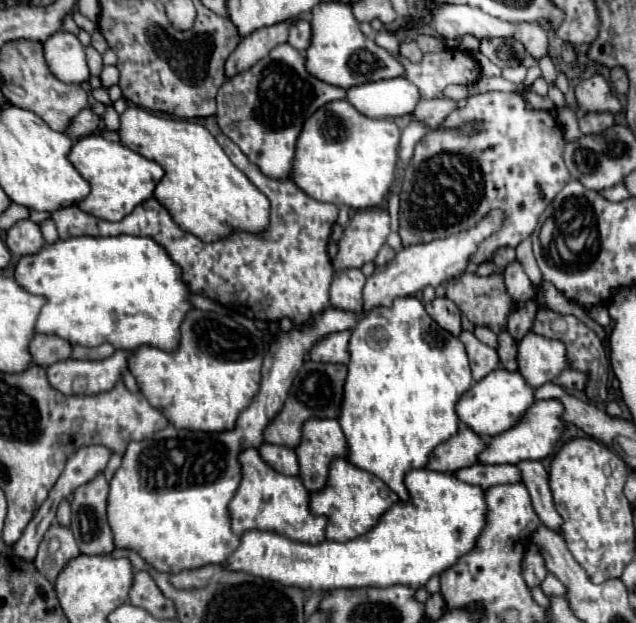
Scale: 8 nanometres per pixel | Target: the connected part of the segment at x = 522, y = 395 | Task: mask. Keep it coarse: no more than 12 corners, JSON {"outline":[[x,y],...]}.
{"outline":[[512,371],[476,381],[456,405],[480,437],[510,429],[534,403]]}

